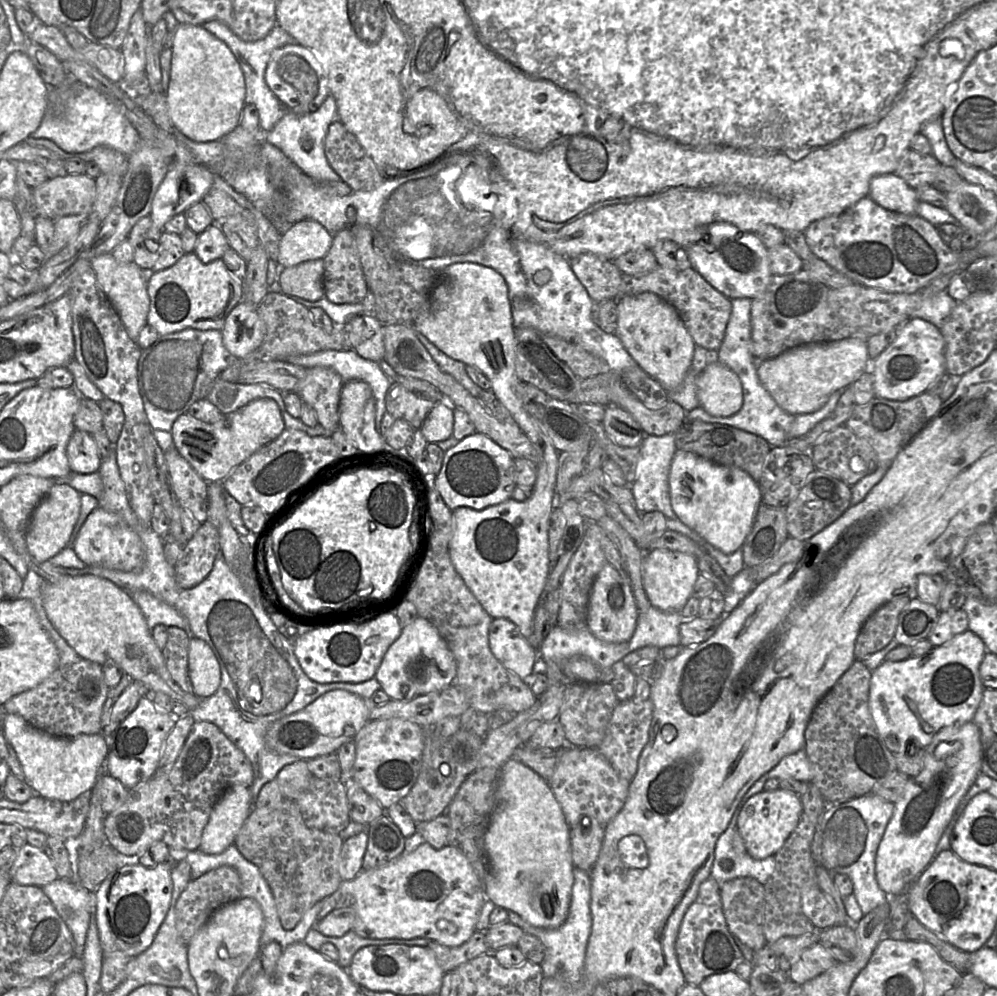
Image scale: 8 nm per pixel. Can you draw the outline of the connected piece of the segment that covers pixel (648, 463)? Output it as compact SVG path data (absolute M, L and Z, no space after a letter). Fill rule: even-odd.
M675 433L662 436L645 434L639 448L640 456L636 467L636 477L630 485L637 510L640 513L659 511L669 519L676 519L677 516L671 506L669 491L669 472L673 456L677 450Z

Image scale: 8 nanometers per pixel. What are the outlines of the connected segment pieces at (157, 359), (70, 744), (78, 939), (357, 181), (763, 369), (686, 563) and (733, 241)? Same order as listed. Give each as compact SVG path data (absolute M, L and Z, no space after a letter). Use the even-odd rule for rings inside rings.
M185 328L181 331L159 335L158 339L145 349L141 349L137 376L141 398L153 435L162 451L173 446L170 431L174 421L187 413L189 407L198 399L206 397L224 415L236 411L249 402L259 398L273 399L282 414L285 429L297 429L310 436L331 437L322 425L305 425L300 418L291 416L285 409L283 392L263 383L241 384L228 382L219 375L237 358L224 346L220 330L198 330ZM209 390L208 395L206 392Z
M7 712L3 732L16 751L25 781L41 796L61 801L74 800L83 792L92 790L103 772L108 745L102 733L58 737L32 726L19 714Z
M55 879L41 887L74 940L74 956L82 957L90 922L91 893L70 880Z
M338 119L328 127L324 152L331 168L353 191L369 191L382 184L384 178L373 160Z
M845 338L794 347L775 358L765 360L757 370L758 378L778 406L792 415L819 410L837 390L855 382L869 368L867 342Z
M667 549L645 551L642 561L643 587L650 604L662 611L681 611L692 596L700 575L697 559L683 552Z
M729 223L708 228L711 237L694 243L685 251L694 268L712 287L729 299L753 299L764 292L772 277L768 249L756 234L739 230Z

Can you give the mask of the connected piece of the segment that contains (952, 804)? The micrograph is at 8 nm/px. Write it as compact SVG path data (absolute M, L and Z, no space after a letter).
M973 721L942 728L923 749L924 766L919 775L909 777L902 796L894 803L893 815L876 854L875 875L879 887L889 896L900 893L927 868L935 857L937 844L959 803L981 773L980 731Z

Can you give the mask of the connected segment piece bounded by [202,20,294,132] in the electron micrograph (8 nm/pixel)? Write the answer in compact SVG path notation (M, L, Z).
M217 20L207 21L202 26L223 41L234 54L244 74L246 84L245 104L254 104L256 106L261 130L270 131L282 118L286 110L290 109L286 109L268 87L265 81L265 71L271 53L276 48L294 42L293 38L279 25L275 25L265 38L253 42L240 39L227 25Z

